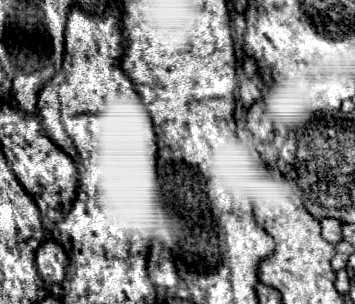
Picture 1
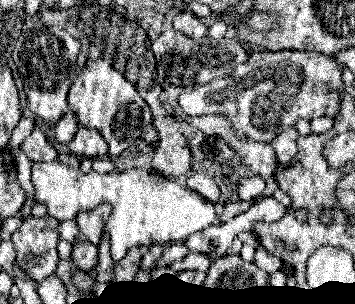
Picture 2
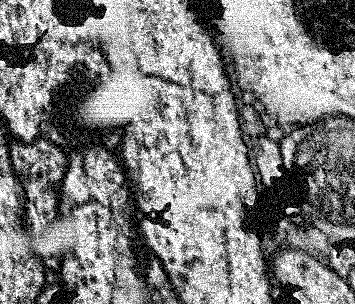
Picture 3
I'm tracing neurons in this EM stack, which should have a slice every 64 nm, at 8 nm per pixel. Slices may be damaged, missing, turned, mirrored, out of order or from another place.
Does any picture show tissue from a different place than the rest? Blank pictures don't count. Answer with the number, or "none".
2

